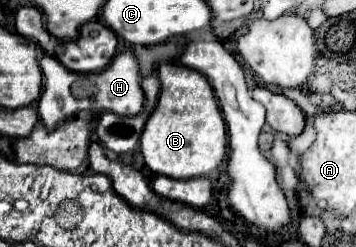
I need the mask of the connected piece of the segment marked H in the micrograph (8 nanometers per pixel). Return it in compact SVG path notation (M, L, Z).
M132 50L116 54L116 58L102 70L92 74L76 74L64 68L54 56L40 60L44 74L44 90L38 100L38 116L48 130L54 130L58 122L74 116L78 110L114 112L120 116L136 116L144 104L144 92L140 88L140 66Z

